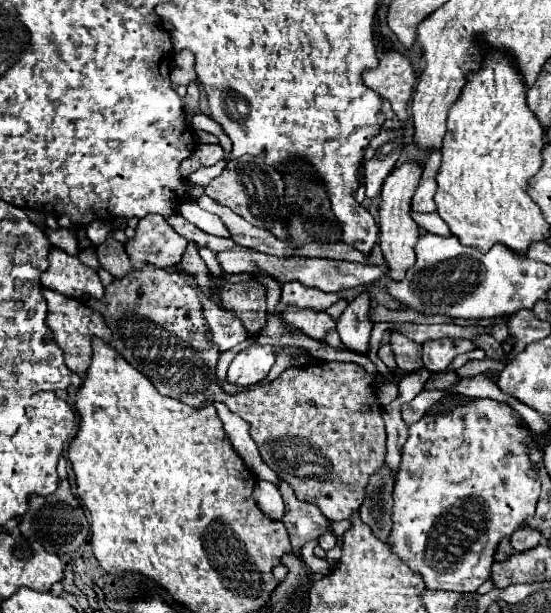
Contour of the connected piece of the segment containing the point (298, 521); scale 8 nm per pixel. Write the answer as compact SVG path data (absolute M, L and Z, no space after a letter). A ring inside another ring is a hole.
M280 482L280 492L282 492L282 498L284 498L284 502L286 502L286 514L284 514L284 526L286 526L286 530L290 532L290 542L292 542L292 550L294 550L294 554L302 560L302 566L306 568L306 572L312 576L312 570L304 564L304 558L302 558L302 546L306 544L306 542L310 542L310 540L318 540L324 532L332 532L332 528L330 528L330 522L322 516L322 512L318 510L318 508L314 508L312 504L308 504L308 502L302 502L302 500L298 500L296 496L294 496L294 490L286 484L286 482Z

